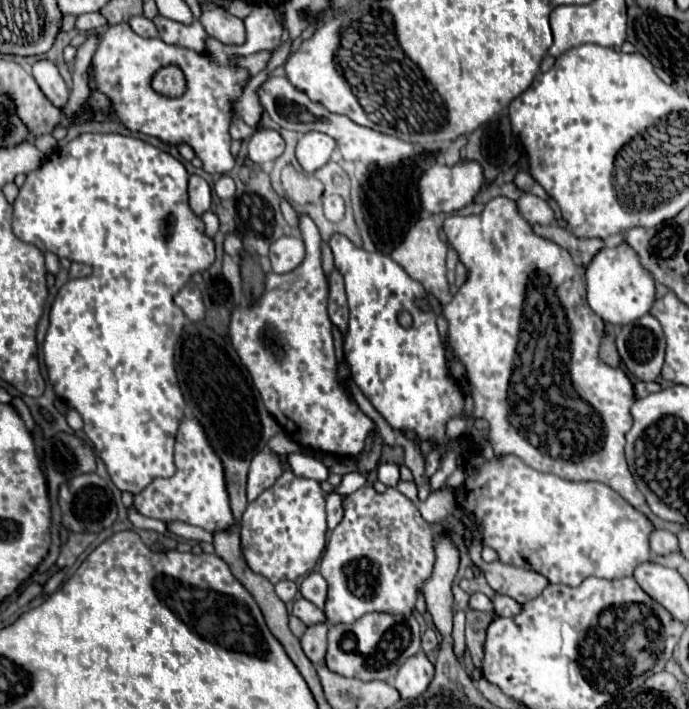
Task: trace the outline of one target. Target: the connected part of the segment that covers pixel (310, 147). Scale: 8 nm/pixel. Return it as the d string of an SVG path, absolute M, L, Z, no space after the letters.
M308 131L298 141L296 159L306 173L314 173L316 169L328 163L334 149L336 149L336 141L332 137L318 131Z

